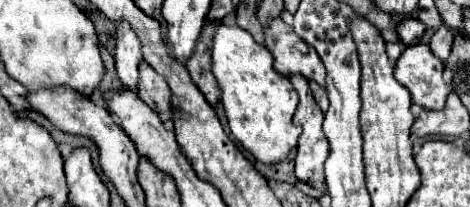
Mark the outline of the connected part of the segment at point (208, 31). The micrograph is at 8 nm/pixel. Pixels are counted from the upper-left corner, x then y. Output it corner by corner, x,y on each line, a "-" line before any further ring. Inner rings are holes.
206,25
202,31
202,37
198,41
198,47
194,51
194,55
186,61
186,67
190,71
192,81
196,83
196,87
204,93
206,101
216,107
218,105
218,85
210,73
210,47
212,47
212,35
214,35
214,25

